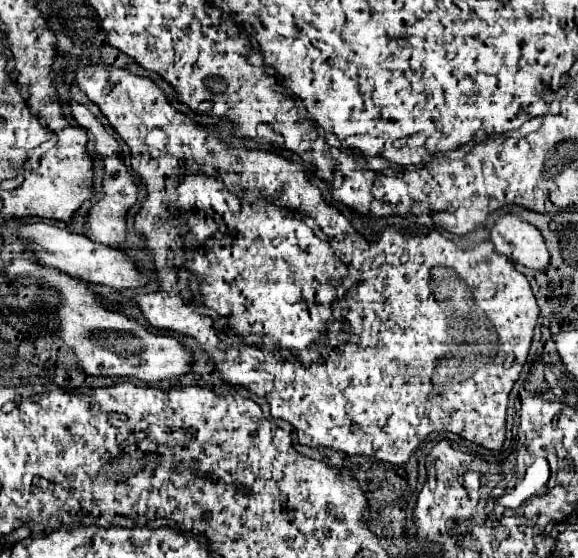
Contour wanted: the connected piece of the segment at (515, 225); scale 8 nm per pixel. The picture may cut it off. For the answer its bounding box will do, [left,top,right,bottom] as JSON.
[490,212,550,270]

